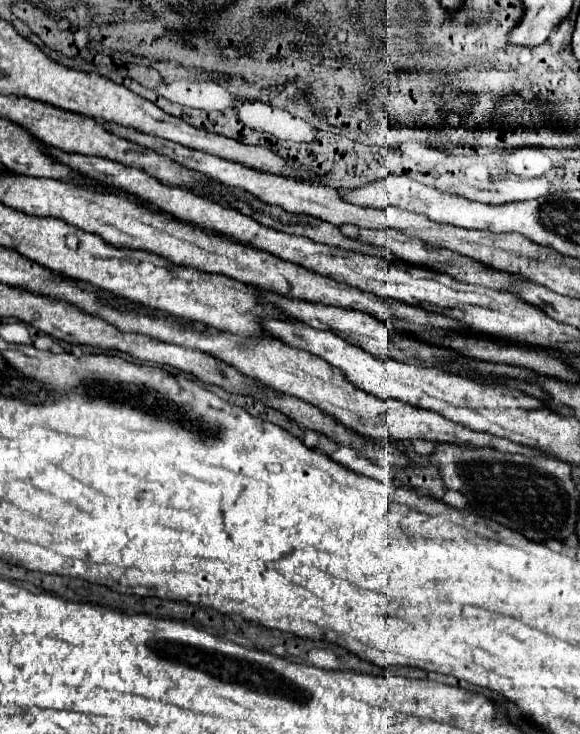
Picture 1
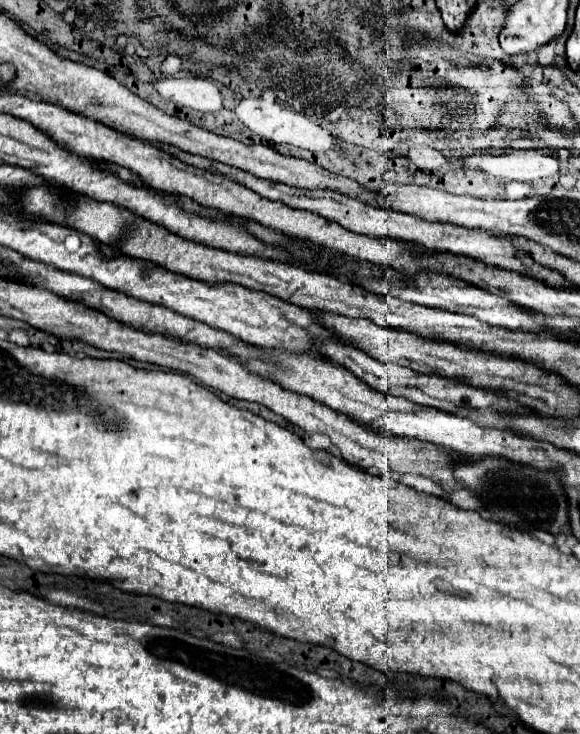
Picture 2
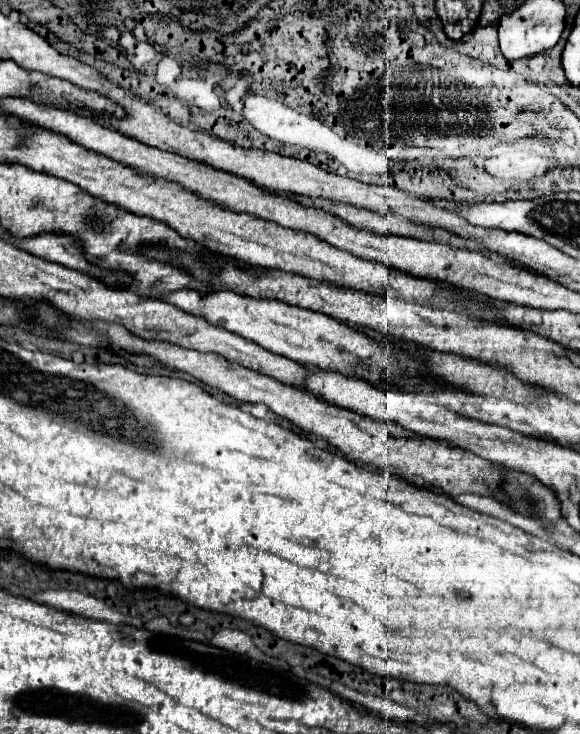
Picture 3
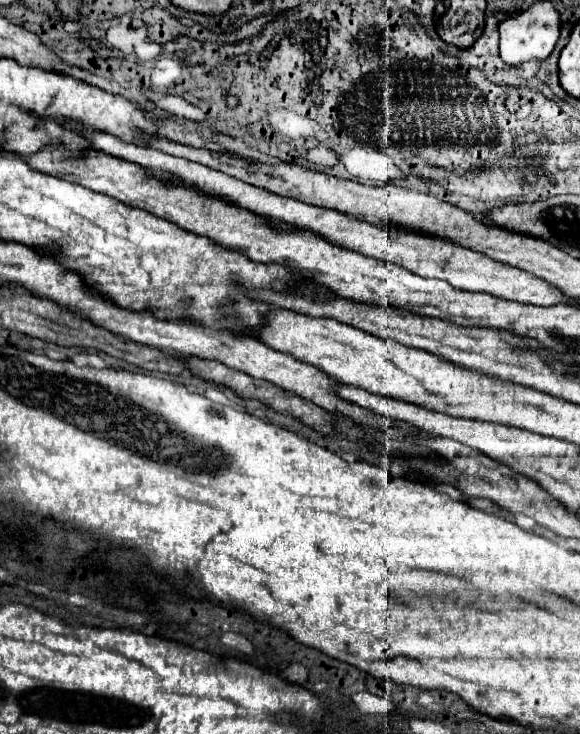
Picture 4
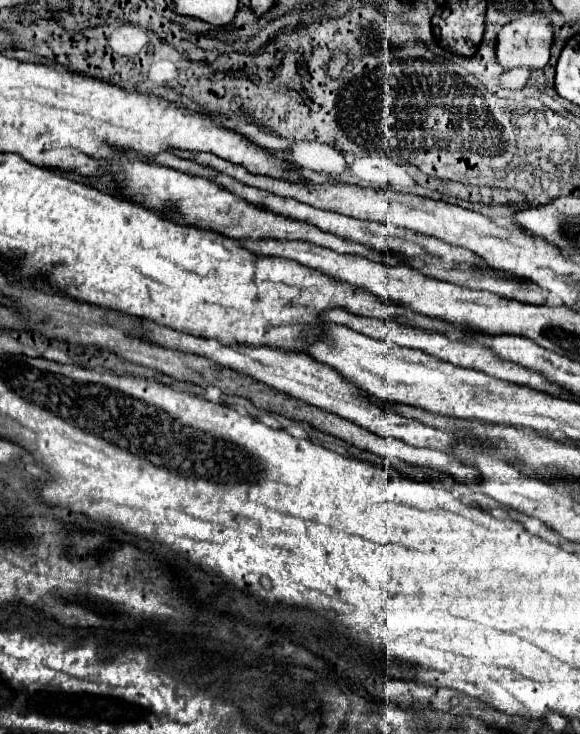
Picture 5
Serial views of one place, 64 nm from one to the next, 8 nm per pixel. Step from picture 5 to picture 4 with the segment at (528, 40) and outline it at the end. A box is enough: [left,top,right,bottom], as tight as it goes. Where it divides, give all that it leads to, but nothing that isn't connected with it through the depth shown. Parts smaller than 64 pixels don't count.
[500,2,562,66]

